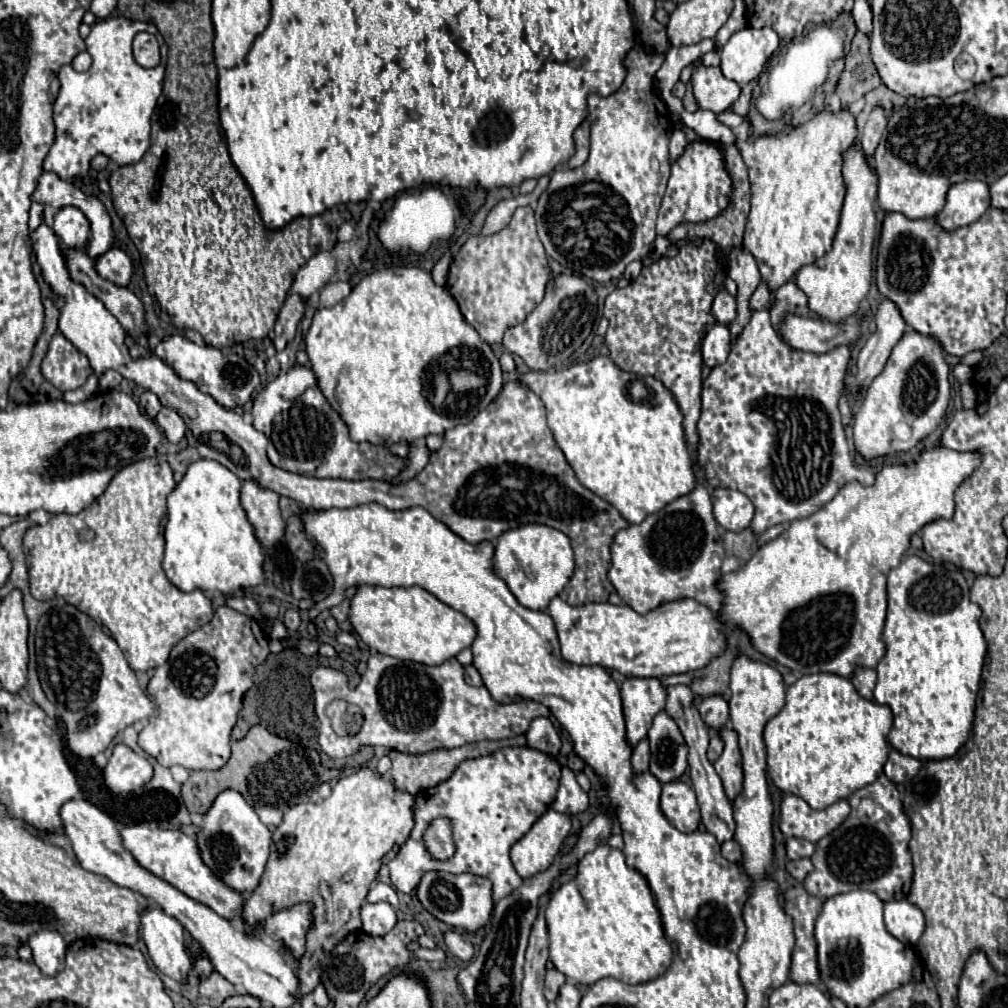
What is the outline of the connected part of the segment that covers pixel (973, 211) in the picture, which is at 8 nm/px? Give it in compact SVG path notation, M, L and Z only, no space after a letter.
M962 181L950 187L946 205L938 213L938 223L946 231L978 221L990 207L990 187L984 181Z

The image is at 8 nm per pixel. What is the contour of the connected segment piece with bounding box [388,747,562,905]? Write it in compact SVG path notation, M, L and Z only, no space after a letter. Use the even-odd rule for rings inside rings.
M504 747L492 755L460 763L450 779L416 795L414 829L398 855L388 863L392 885L402 893L412 893L428 871L472 873L492 881L492 901L496 905L522 883L508 853L552 805L560 783L560 769L562 765L554 757L530 747ZM436 817L448 817L454 827L458 851L448 861L430 859L422 843L424 829Z

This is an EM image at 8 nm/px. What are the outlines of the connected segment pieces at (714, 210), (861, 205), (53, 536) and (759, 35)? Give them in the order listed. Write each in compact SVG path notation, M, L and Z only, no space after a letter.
M692 141L686 145L684 153L672 163L672 175L668 179L668 189L662 199L656 233L666 237L680 223L706 223L716 219L726 211L732 201L732 179L726 171L724 153L714 141Z
M858 145L844 153L844 181L848 191L832 249L796 273L796 285L808 295L810 309L830 323L842 323L854 315L872 283L872 245L876 239L872 201L876 197L876 175Z
M144 459L118 471L106 491L88 509L80 511L78 515L54 515L46 525L30 527L30 531L26 531L24 535L24 551L32 565L32 595L40 601L64 597L66 603L86 613L104 629L104 633L114 635L114 641L118 643L128 665L134 671L148 671L164 665L174 645L182 641L188 633L208 623L214 615L212 603L202 591L182 593L166 579L162 571L162 531L166 521L166 495L170 495L174 487L176 481L166 459Z
M744 27L722 47L720 69L726 79L736 81L738 85L746 85L758 79L768 57L778 49L778 45L780 41L774 29Z

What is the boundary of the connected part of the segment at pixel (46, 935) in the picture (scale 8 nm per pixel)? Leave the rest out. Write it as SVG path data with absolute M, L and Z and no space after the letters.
M40 929L30 935L28 947L32 949L32 959L44 975L56 975L62 969L66 941L58 931Z

